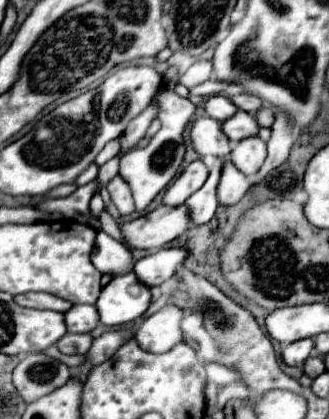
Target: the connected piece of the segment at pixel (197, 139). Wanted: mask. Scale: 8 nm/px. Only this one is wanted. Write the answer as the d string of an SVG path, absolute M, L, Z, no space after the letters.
M201 116L193 122L191 142L201 156L229 156L231 152L231 140L223 134L221 122L209 116Z

